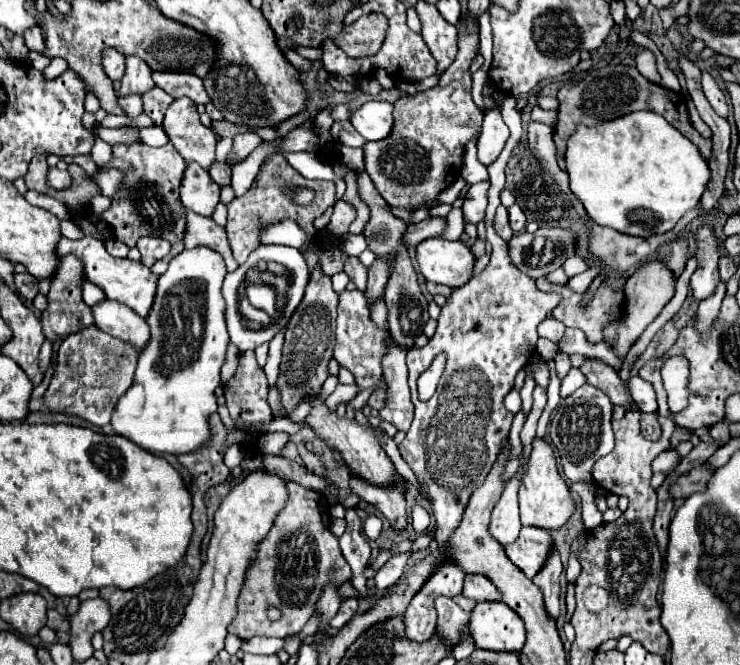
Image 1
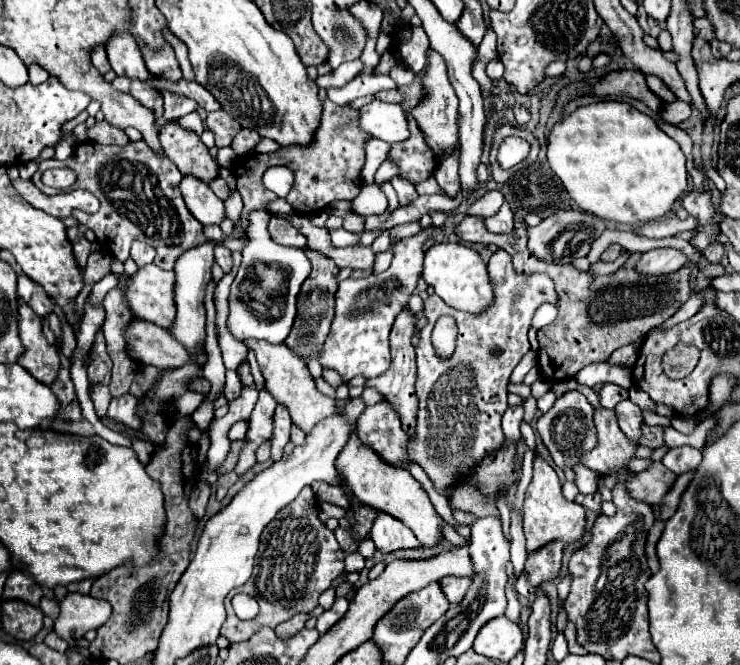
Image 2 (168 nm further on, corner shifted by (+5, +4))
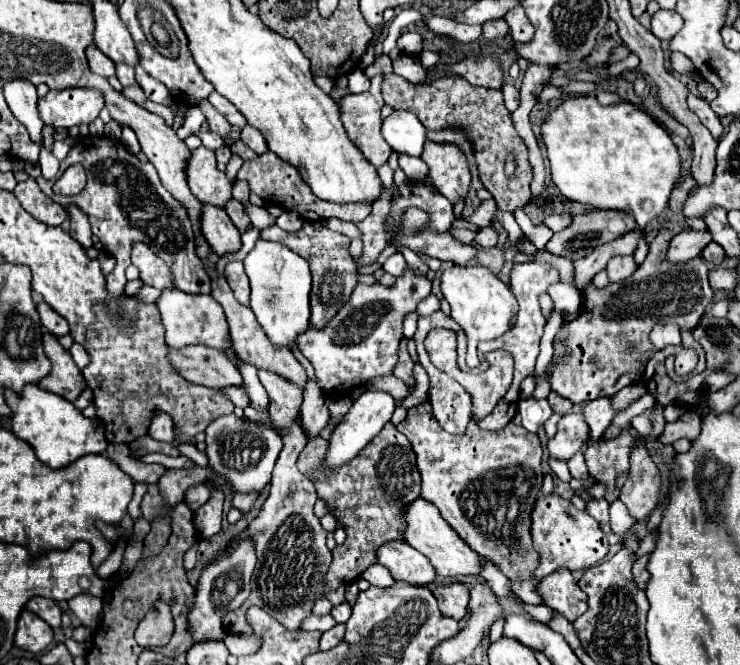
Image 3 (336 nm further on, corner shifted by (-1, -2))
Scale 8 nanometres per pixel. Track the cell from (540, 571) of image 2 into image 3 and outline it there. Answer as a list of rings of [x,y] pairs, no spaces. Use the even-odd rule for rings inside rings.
[[[557,570],[539,582],[539,594],[547,606],[561,612],[567,620],[575,622],[587,610],[587,594],[579,588],[569,570]]]

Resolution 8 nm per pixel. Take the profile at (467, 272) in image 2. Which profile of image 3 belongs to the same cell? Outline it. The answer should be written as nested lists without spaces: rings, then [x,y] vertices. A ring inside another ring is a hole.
[[[451,266],[441,274],[441,292],[451,306],[451,318],[461,326],[467,336],[467,366],[479,366],[477,344],[483,340],[495,340],[515,324],[519,310],[515,296],[491,270],[483,266]]]

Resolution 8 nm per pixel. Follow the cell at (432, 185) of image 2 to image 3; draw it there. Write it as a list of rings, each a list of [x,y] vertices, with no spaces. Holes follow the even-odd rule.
[[[407,154],[399,156],[399,166],[403,168],[403,172],[407,174],[409,180],[423,180],[427,176],[427,172],[429,172],[427,164],[421,158],[407,156]]]

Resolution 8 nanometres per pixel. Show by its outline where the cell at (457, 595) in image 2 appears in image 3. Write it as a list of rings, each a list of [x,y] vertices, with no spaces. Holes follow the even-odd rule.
[[[449,584],[449,586],[433,586],[431,592],[439,602],[439,610],[447,618],[463,620],[469,614],[469,588],[463,584]]]

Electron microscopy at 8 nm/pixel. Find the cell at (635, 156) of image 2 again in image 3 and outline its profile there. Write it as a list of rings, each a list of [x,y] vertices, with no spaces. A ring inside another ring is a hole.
[[[595,96],[567,98],[543,120],[541,138],[547,148],[553,182],[567,200],[589,204],[593,208],[631,212],[637,220],[639,230],[645,230],[649,220],[653,220],[667,206],[671,190],[679,182],[681,164],[675,144],[649,114],[641,112],[631,102],[603,106]]]

